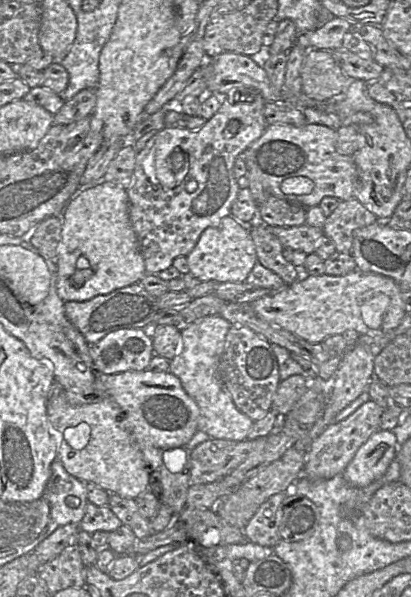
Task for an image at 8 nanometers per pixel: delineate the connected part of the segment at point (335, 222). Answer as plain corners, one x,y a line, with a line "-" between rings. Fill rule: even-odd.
351,198
339,201
334,211
326,217
323,233
334,242
338,252
352,254
353,232
375,222
377,222
377,217
358,200

